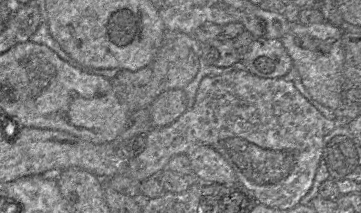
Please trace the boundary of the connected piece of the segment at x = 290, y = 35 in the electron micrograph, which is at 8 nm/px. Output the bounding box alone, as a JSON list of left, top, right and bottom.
[280,21,345,110]

